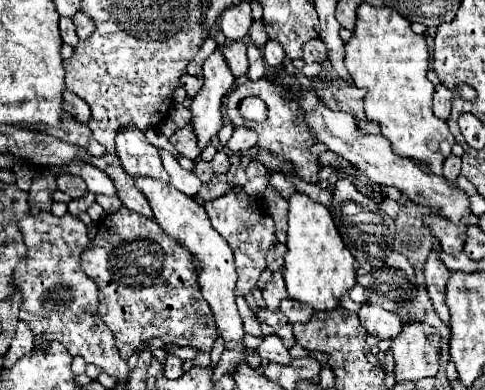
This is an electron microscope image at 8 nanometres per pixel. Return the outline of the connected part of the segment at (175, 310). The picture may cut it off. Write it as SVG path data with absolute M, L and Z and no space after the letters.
M127 207L105 215L97 225L89 249L81 255L81 267L99 285L99 317L113 331L117 349L125 361L139 343L153 337L167 345L189 345L211 353L217 327L207 301L199 293L191 253L169 237L155 219Z

